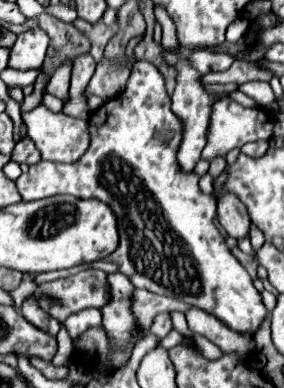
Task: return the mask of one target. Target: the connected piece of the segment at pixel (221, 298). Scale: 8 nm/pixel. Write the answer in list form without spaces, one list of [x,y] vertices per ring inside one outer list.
[[[136,62],[132,76],[122,94],[104,102],[88,120],[90,148],[76,164],[38,162],[30,166],[26,174],[16,180],[16,188],[22,200],[40,200],[70,194],[76,198],[96,198],[108,204],[116,216],[120,244],[108,258],[108,272],[126,274],[136,288],[144,288],[154,294],[180,298],[190,306],[202,308],[216,316],[228,328],[240,334],[254,336],[260,324],[268,318],[268,310],[260,292],[254,288],[252,278],[244,266],[230,254],[224,236],[214,226],[216,200],[206,196],[198,188],[198,176],[194,172],[182,174],[176,164],[176,152],[182,140],[180,120],[170,110],[170,98],[164,88],[164,78],[150,62]]]

